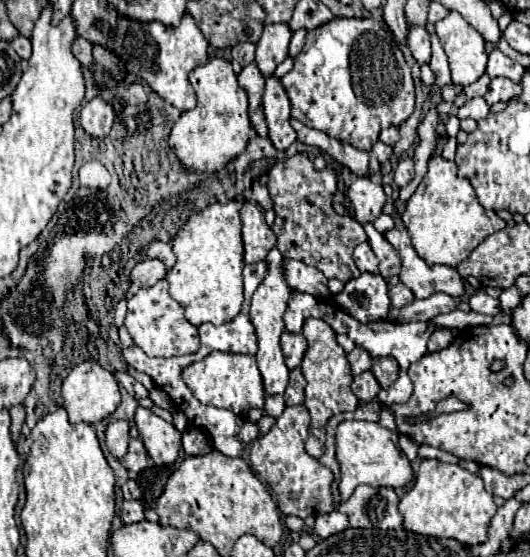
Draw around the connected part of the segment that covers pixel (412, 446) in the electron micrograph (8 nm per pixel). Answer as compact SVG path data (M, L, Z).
M400 435L400 447L402 447L402 451L406 453L406 457L408 457L410 461L418 457L418 455L416 455L416 451L418 451L418 443L414 443L408 435Z

